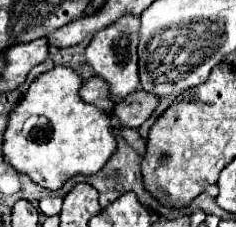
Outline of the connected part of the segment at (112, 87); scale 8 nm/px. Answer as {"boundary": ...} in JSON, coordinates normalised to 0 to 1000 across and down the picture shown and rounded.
{"boundary":[[[521,70],[504,97],[411,141],[360,220],[369,291],[403,317],[403,335],[428,335],[462,370],[462,441],[479,441],[479,449],[513,449],[555,405],[589,396],[581,141],[589,141],[589,79],[581,70]]]}

